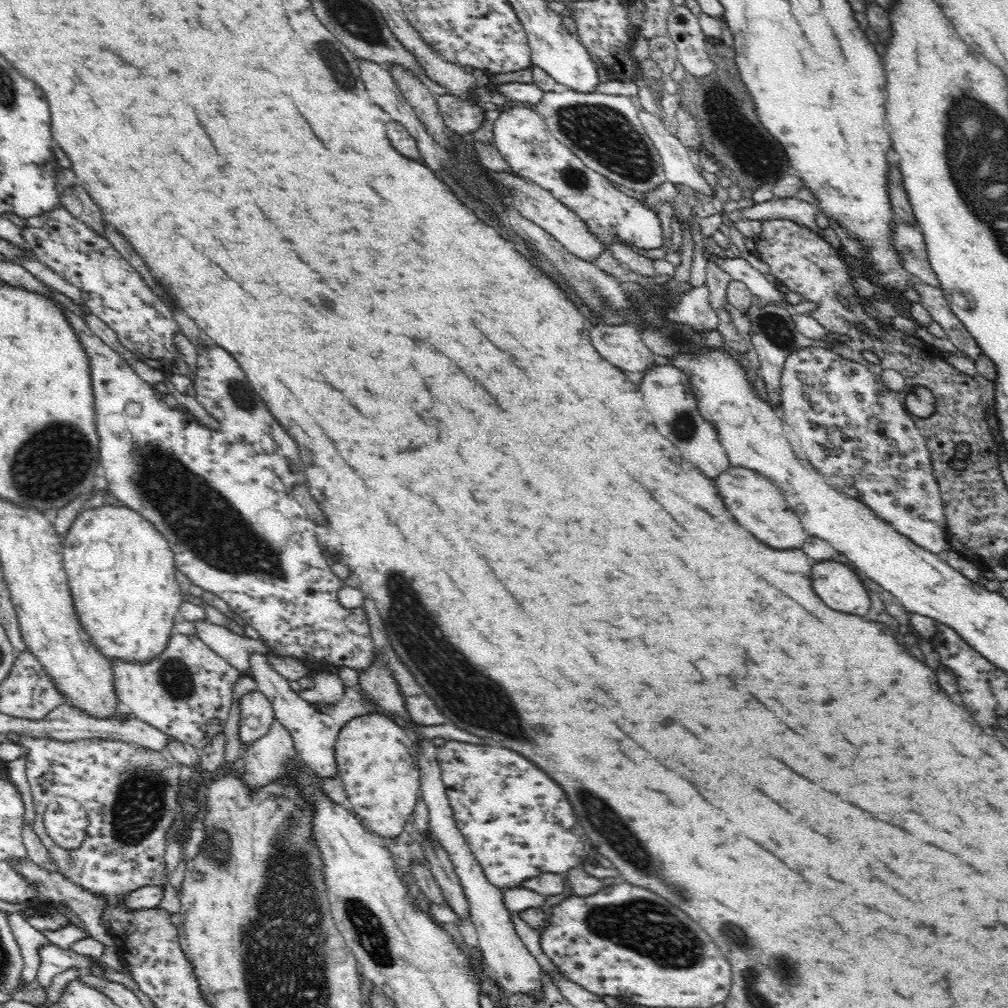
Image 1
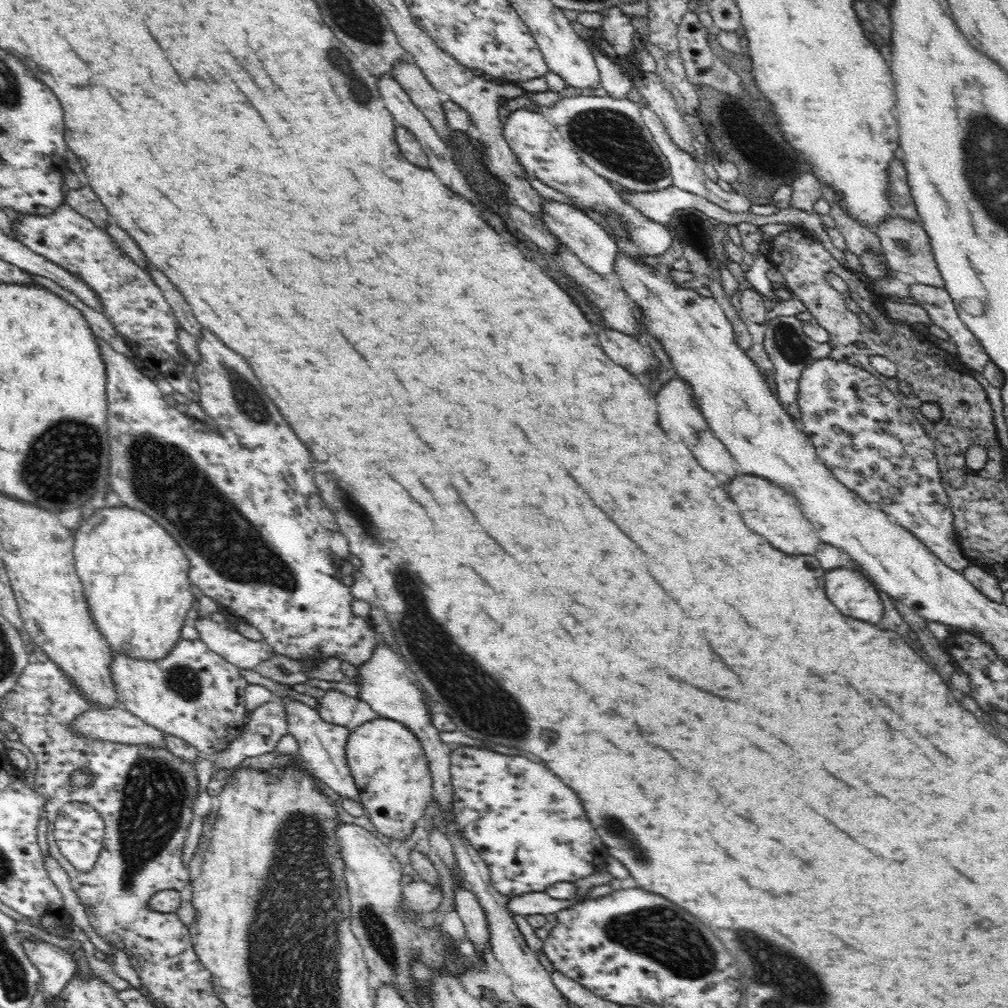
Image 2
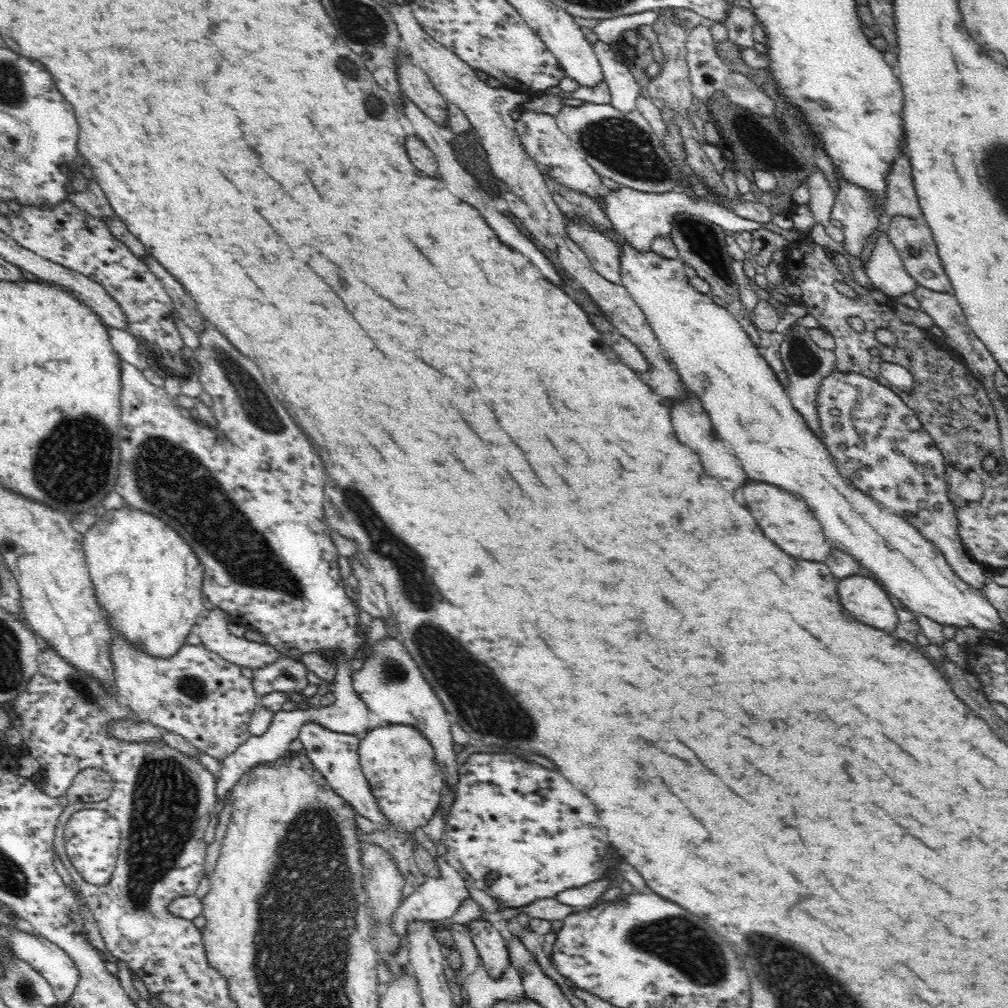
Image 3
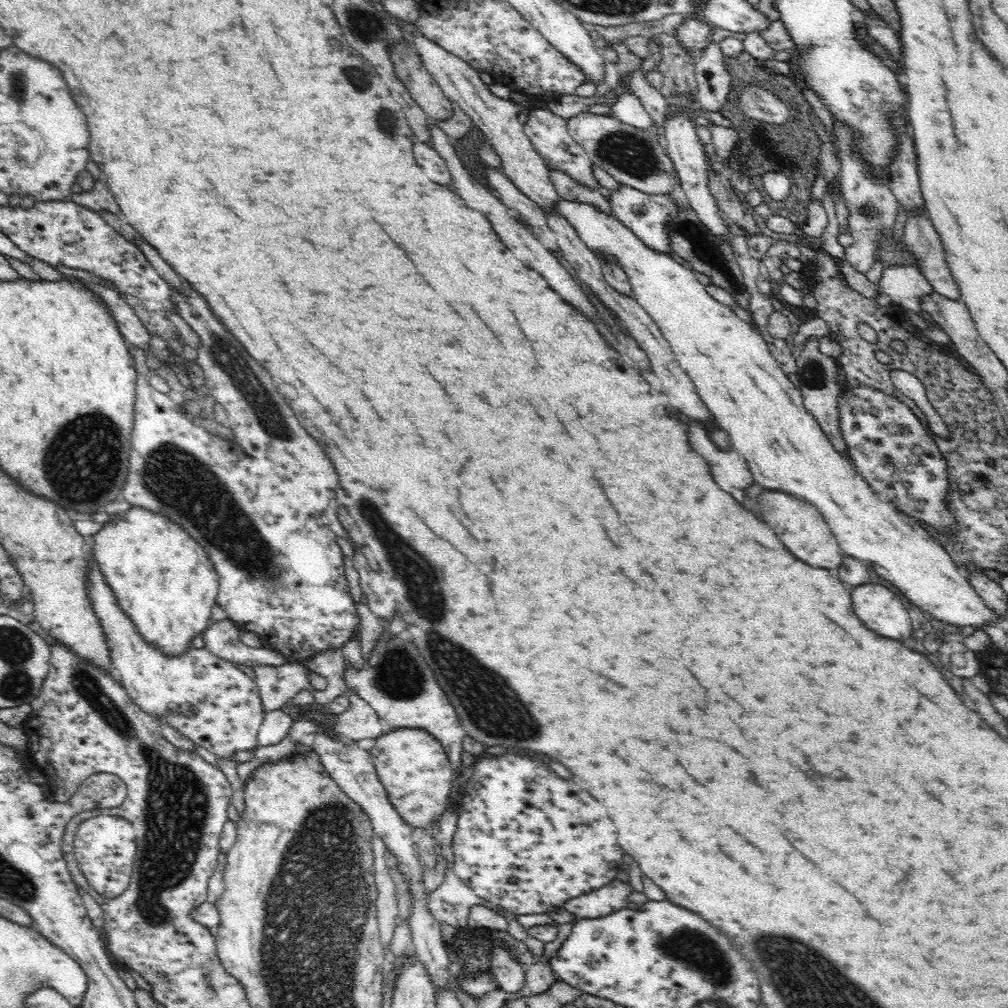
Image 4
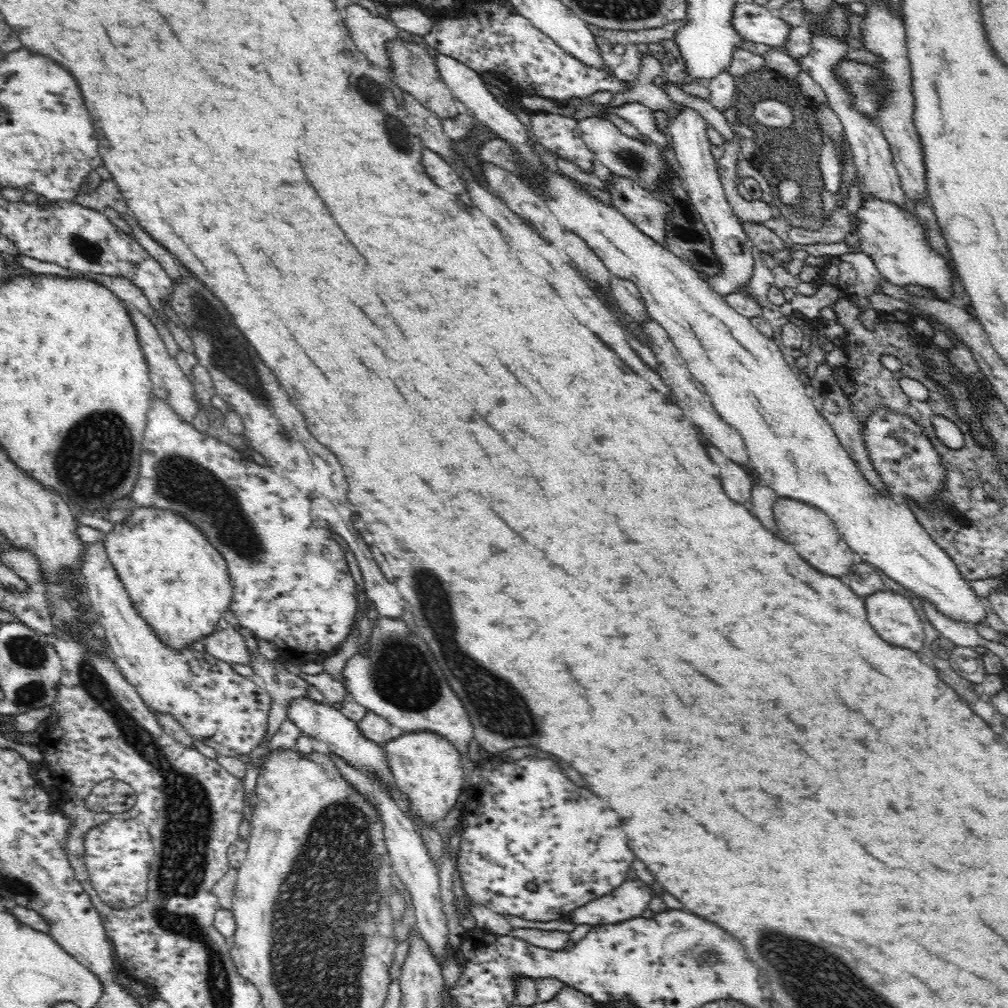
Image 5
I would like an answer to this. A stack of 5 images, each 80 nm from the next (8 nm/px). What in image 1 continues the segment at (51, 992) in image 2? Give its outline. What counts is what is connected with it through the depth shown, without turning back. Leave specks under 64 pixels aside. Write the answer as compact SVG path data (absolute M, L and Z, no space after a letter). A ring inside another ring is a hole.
M56 945L42 946L39 951L40 966L38 972L41 975L43 989L46 990L52 985L52 980L70 968L90 968L90 959L76 953L67 951Z

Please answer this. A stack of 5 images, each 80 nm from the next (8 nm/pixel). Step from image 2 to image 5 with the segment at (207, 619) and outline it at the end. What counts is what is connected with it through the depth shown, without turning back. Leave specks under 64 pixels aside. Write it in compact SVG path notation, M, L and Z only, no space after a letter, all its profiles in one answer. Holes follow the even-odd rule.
M221 627L206 643L206 651L218 660L228 664L246 664L251 661L252 655L246 641L234 628Z

